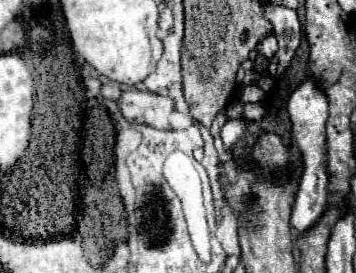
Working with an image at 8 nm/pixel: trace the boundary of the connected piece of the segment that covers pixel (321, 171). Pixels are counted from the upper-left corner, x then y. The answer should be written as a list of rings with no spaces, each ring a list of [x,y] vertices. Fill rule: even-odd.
[[[307,79],[303,85],[299,85],[293,91],[287,103],[287,111],[291,115],[295,141],[303,157],[303,175],[301,175],[297,197],[293,203],[291,227],[297,231],[307,231],[311,225],[315,225],[315,221],[327,209],[327,185],[329,185],[327,183],[327,157],[325,157],[325,121],[329,117],[327,97],[321,93],[321,89],[317,87],[313,79]]]

